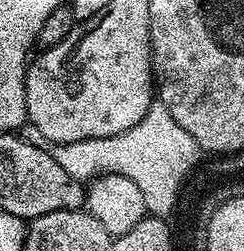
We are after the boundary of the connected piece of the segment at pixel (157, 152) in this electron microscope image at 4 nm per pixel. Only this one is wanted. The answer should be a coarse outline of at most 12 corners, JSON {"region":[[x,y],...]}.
{"region":[[162,104],[108,138],[52,145],[79,182],[129,177],[123,160],[187,160],[189,136]]}

